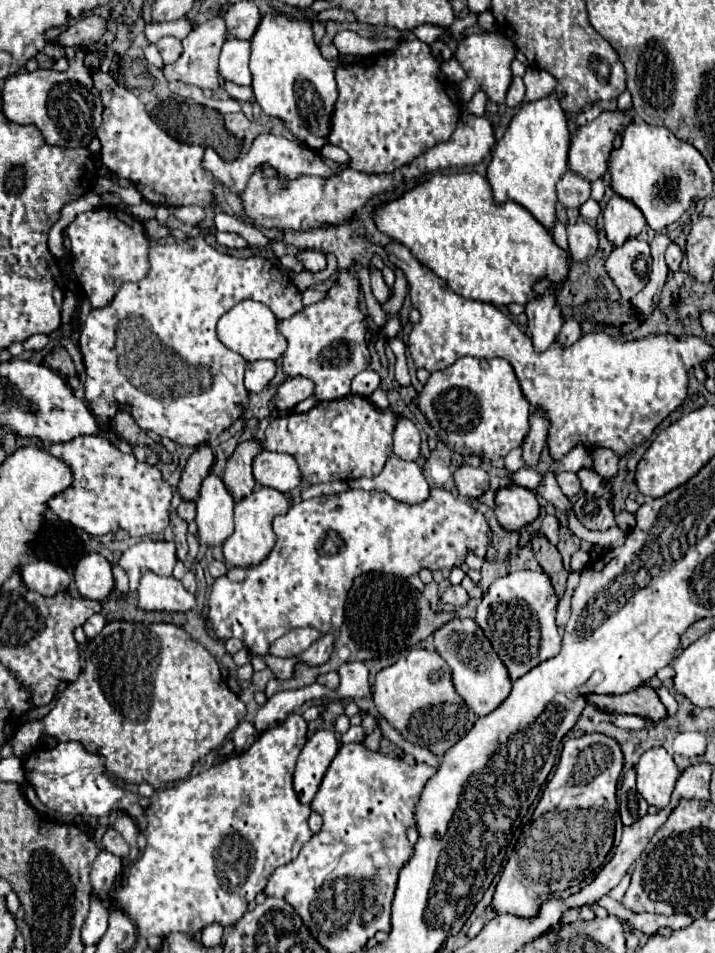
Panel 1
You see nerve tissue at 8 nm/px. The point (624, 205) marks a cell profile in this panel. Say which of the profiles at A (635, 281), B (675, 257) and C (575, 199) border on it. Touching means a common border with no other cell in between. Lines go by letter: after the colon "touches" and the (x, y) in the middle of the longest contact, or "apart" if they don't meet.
A: touches (625, 241)
B: apart
C: apart

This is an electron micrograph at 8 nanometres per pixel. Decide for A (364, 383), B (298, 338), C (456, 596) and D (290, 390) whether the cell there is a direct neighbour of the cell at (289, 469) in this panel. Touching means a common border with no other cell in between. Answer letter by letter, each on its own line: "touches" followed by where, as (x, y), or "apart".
A: apart
B: apart
C: apart
D: apart

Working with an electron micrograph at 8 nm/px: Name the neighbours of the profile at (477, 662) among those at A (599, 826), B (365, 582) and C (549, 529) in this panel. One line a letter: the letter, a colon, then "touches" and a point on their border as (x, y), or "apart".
A: apart
B: touches (441, 625)
C: apart

